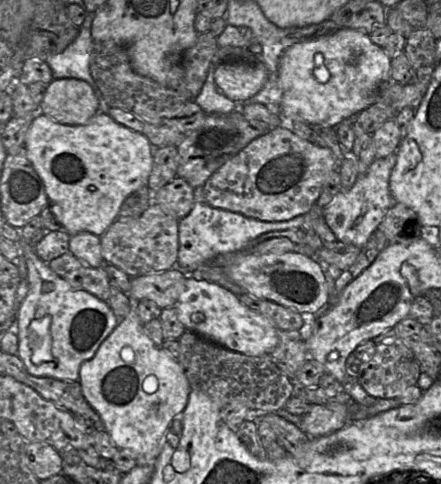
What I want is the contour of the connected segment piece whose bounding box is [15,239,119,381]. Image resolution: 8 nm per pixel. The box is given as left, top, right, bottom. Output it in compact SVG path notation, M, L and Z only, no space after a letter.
M21 239L21 258L28 272L29 291L17 313L17 355L31 375L61 381L78 381L83 362L96 354L101 343L118 325L108 302L74 288L44 262L35 249Z

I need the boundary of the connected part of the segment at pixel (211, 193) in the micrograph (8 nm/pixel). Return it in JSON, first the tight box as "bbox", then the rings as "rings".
{"bbox":[203,126,339,221],"rings":[[[280,126],[253,139],[243,149],[241,149],[235,155],[232,155],[229,160],[227,160],[225,164],[222,165],[217,171],[215,171],[212,176],[207,180],[203,187],[203,196],[205,201],[209,205],[216,208],[228,210],[231,212],[238,212],[243,214],[244,216],[255,218],[261,221],[287,221],[297,216],[304,215],[312,209],[321,194],[326,179],[328,178],[330,173],[335,170],[339,170],[339,162],[335,157],[334,153],[329,148],[315,145],[312,142],[301,138],[289,128]]]}

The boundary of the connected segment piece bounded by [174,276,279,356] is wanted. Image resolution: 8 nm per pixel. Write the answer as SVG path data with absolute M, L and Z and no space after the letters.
M187 276L185 290L179 296L174 309L186 330L192 331L230 351L247 356L270 355L279 343L279 330L268 318L248 308L228 289L205 279L195 279Z

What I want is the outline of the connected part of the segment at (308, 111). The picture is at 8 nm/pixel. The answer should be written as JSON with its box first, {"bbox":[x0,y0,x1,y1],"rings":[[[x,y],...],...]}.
{"bbox":[279,27,391,128],"rings":[[[342,27],[334,32],[298,42],[288,48],[279,63],[282,101],[285,120],[323,124],[335,128],[342,121],[357,116],[377,100],[377,93],[391,81],[391,59],[374,44],[364,31]]]}

